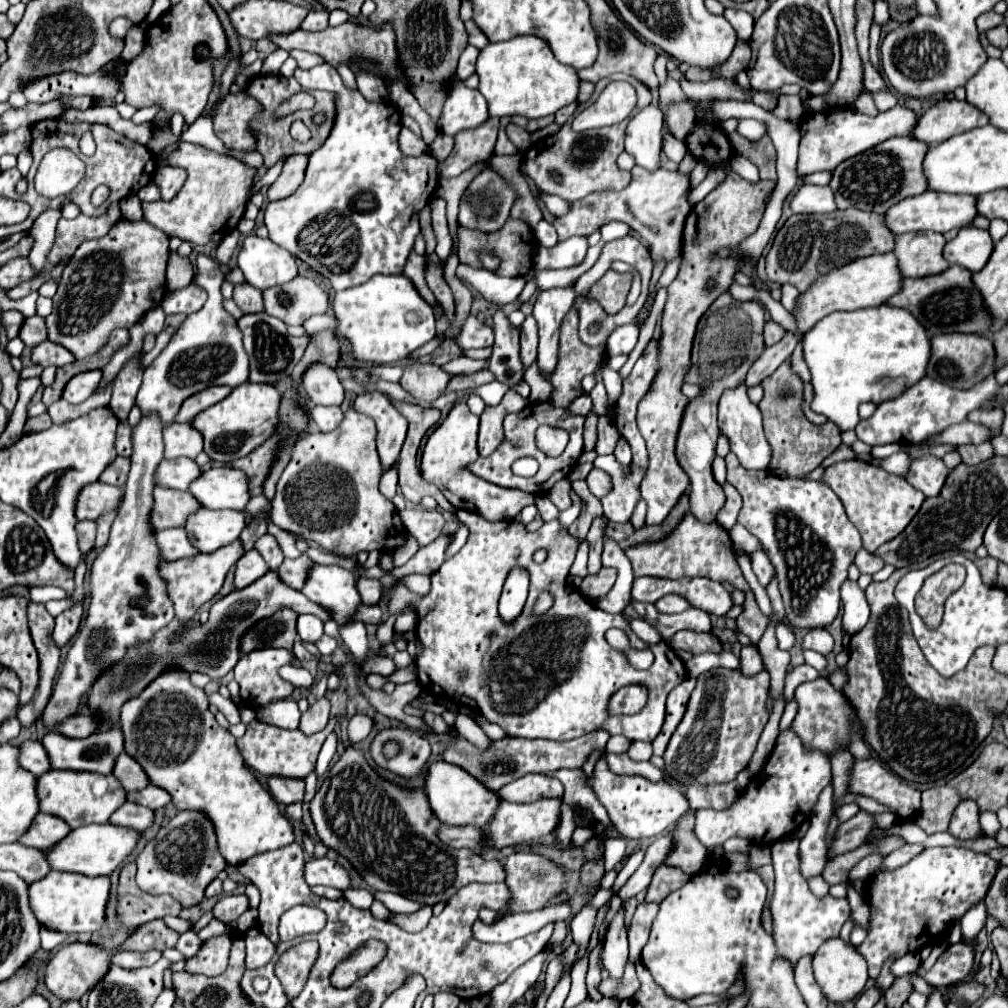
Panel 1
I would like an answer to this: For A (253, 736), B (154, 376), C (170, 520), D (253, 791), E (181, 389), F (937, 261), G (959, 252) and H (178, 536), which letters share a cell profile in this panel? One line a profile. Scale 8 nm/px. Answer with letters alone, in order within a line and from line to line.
A
B E
C
D
F
G
H

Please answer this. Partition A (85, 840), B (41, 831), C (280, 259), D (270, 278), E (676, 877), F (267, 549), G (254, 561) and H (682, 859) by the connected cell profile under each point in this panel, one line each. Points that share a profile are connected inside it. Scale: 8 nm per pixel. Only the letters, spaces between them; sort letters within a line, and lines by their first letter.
A
B
C D
E
F
G
H

